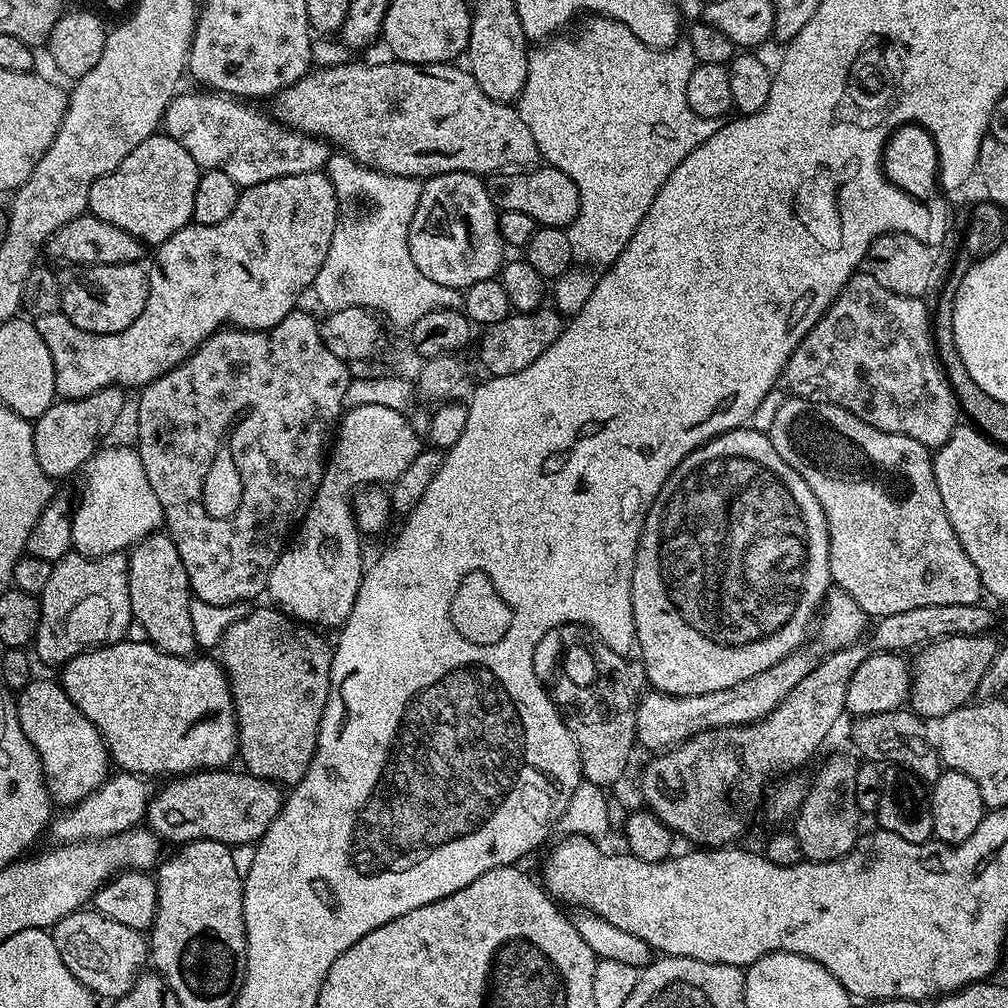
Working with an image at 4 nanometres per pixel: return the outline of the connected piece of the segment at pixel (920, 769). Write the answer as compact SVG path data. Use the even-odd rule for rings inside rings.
M897 710L857 716L851 721L852 744L868 762L910 770L918 779L931 782L939 778L942 765L937 745L928 737L929 725L911 710Z

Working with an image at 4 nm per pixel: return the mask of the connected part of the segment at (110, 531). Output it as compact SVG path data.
M132 446L108 447L101 447L82 469L84 493L72 516L74 548L82 556L95 558L124 552L152 535L164 522L158 494L146 479L139 452Z

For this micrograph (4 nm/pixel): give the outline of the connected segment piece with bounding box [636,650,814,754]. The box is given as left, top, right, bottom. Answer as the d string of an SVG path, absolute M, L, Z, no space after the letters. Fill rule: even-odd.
M797 650L782 658L780 664L770 666L770 670L762 670L762 674L754 674L754 678L746 678L746 682L738 682L738 686L730 686L726 690L713 690L711 694L693 696L671 696L665 692L648 690L645 696L639 697L636 705L636 738L639 747L649 748L649 753L659 754L685 744L691 736L696 736L699 732L709 732L711 728L733 728L743 724L753 724L754 721L769 716L778 706L778 702L782 702L782 698L786 698L786 694L790 694L790 690L794 690L794 686L802 682L806 674L810 674L813 666L814 660L811 660L804 650Z

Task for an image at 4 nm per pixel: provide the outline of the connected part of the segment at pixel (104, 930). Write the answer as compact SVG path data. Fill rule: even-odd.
M94 908L80 909L55 921L51 934L66 968L102 1000L117 1000L126 995L145 969L144 964L150 960L150 944L143 933L102 915Z

